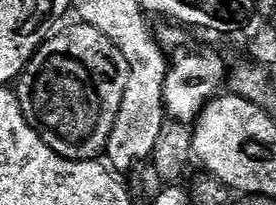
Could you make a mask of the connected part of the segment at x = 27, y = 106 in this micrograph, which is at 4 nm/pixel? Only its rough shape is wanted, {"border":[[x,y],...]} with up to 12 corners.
{"border":[[83,21],[16,80],[52,152],[105,155],[128,64]]}

